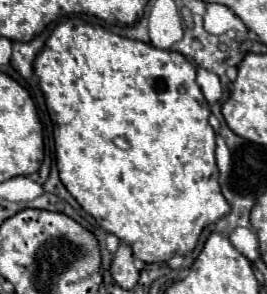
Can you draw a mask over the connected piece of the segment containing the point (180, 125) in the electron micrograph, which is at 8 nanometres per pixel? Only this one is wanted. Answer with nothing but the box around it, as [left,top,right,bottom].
[33,18,229,264]

